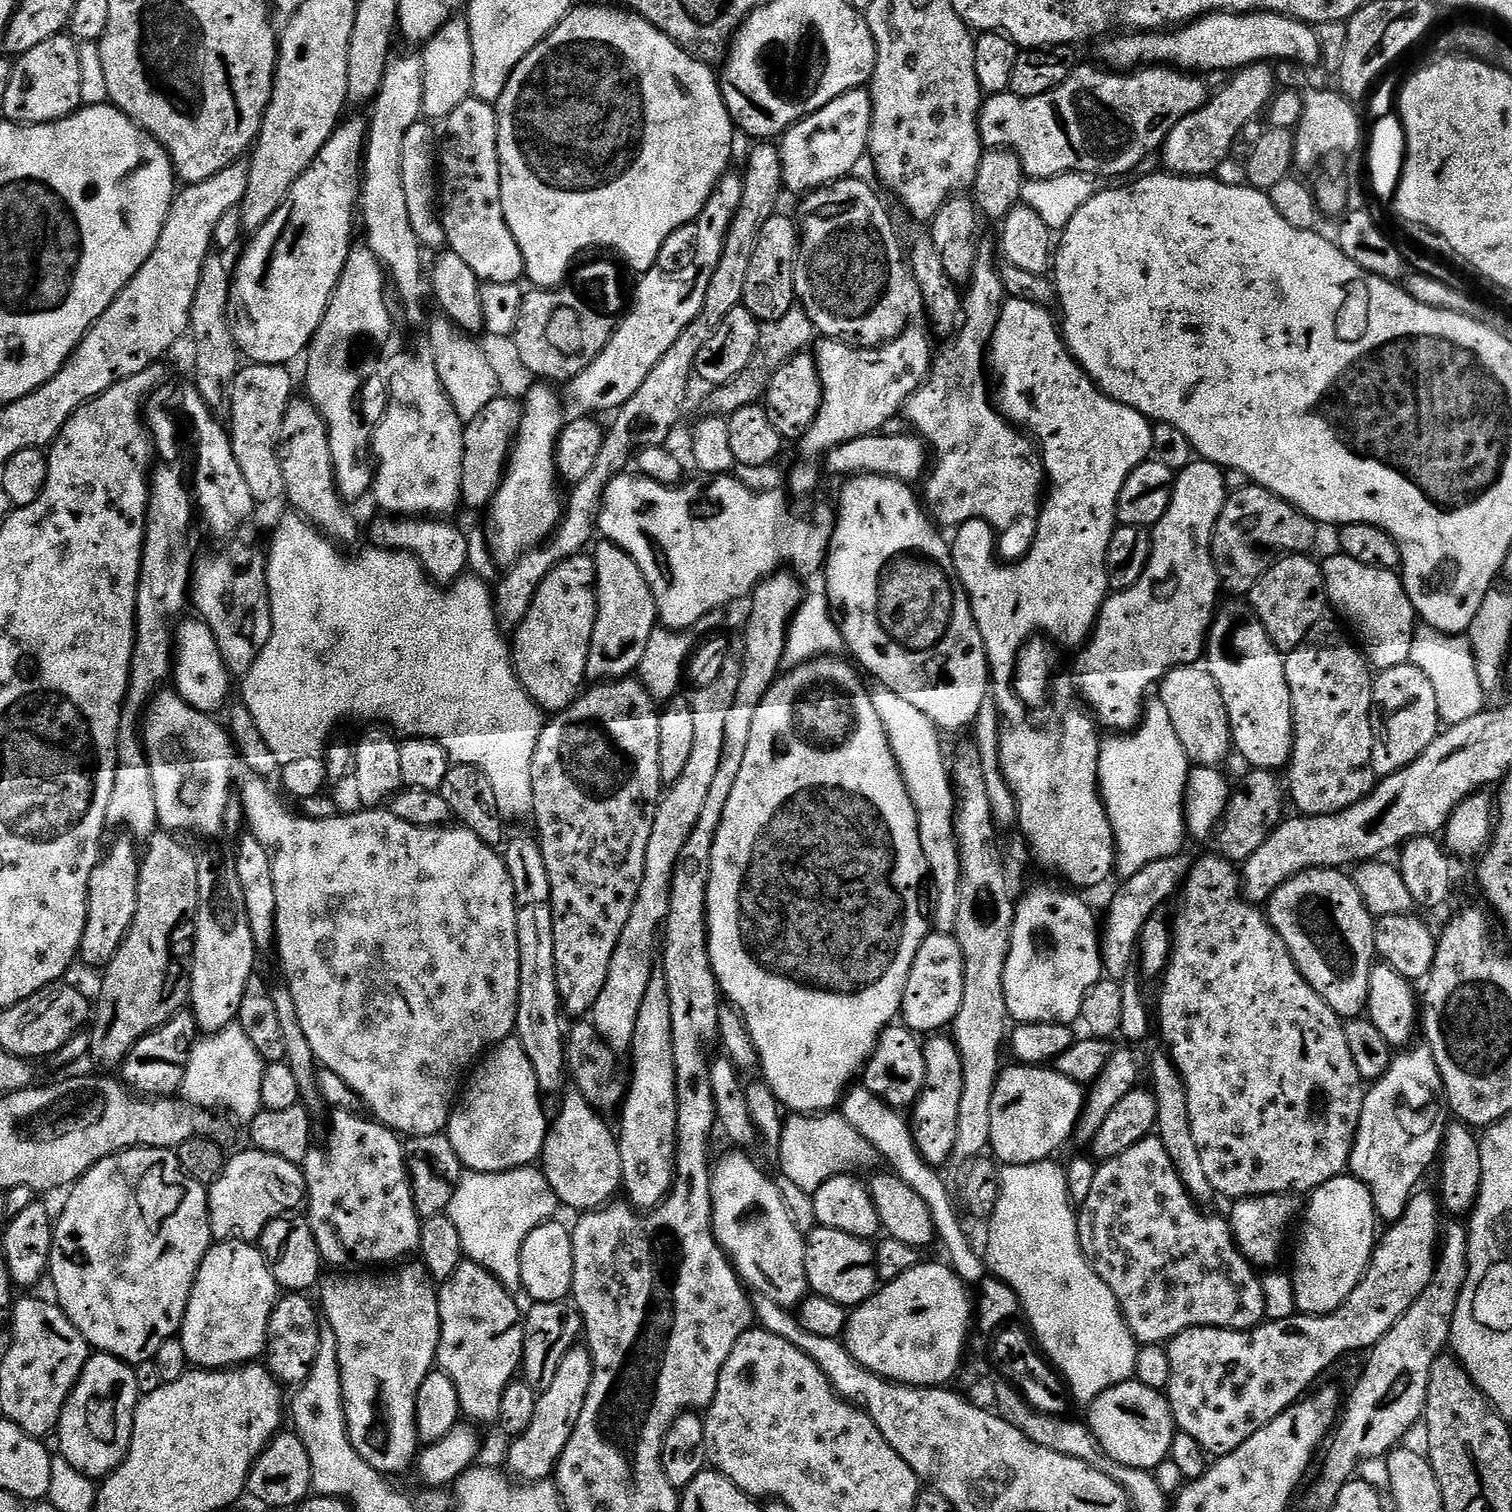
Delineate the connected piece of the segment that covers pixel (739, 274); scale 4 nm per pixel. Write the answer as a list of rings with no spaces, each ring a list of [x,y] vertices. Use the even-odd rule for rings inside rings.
[[[760,142],[748,156],[748,165],[742,171],[744,189],[742,202],[734,214],[728,227],[726,242],[722,250],[722,258],[718,258],[718,266],[714,270],[714,278],[710,278],[710,286],[706,286],[706,298],[699,314],[678,334],[674,346],[662,354],[658,366],[646,374],[646,382],[638,386],[638,390],[615,413],[616,425],[609,427],[604,433],[602,450],[598,450],[598,458],[594,460],[594,470],[582,478],[582,482],[571,485],[564,506],[564,517],[561,518],[556,531],[552,533],[546,546],[528,549],[511,565],[512,568],[494,588],[496,605],[496,621],[505,633],[515,633],[516,627],[526,618],[530,610],[530,602],[534,602],[534,594],[538,594],[538,586],[561,562],[571,556],[579,556],[585,551],[588,543],[593,543],[592,535],[598,532],[600,507],[604,501],[606,486],[615,476],[623,476],[629,471],[628,463],[641,449],[667,445],[668,435],[672,427],[680,420],[684,412],[684,403],[688,400],[688,383],[694,380],[696,359],[706,346],[706,342],[714,334],[716,327],[730,314],[730,310],[741,307],[746,290],[746,274],[750,274],[750,262],[754,258],[754,250],[758,246],[758,238],[762,234],[762,226],[770,217],[777,215],[776,199],[785,191],[782,174],[782,158],[780,149],[775,143]]]

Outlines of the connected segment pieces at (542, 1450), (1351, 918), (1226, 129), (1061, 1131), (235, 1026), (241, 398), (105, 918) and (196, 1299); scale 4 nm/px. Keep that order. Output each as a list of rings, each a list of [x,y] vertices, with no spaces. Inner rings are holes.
[[[573,1346],[566,1354],[566,1358],[562,1358],[550,1390],[539,1393],[534,1410],[534,1422],[521,1436],[515,1437],[509,1443],[512,1445],[508,1448],[509,1469],[507,1468],[507,1471],[517,1481],[547,1481],[555,1473],[556,1463],[560,1461],[562,1450],[566,1448],[566,1442],[570,1442],[572,1425],[576,1423],[578,1414],[582,1414],[582,1406],[586,1402],[591,1381],[591,1352],[587,1347]]]
[[[1311,868],[1310,870],[1306,870],[1294,878],[1290,878],[1286,882],[1282,882],[1282,886],[1278,886],[1278,890],[1274,890],[1274,894],[1268,899],[1266,905],[1266,915],[1269,922],[1276,927],[1276,933],[1286,942],[1286,946],[1290,950],[1290,954],[1294,958],[1298,970],[1306,978],[1306,982],[1324,999],[1324,1001],[1326,1001],[1327,1004],[1329,1004],[1331,1008],[1334,1009],[1334,1011],[1336,1011],[1337,1016],[1341,1018],[1363,1017],[1368,1007],[1370,974],[1372,973],[1372,966],[1377,959],[1378,953],[1376,950],[1376,920],[1374,919],[1371,910],[1366,906],[1364,895],[1358,890],[1355,879],[1353,879],[1347,871],[1338,868]]]
[[[1268,62],[1249,64],[1247,68],[1241,68],[1235,73],[1233,80],[1228,80],[1220,89],[1211,93],[1208,103],[1202,105],[1194,114],[1182,118],[1174,130],[1164,140],[1158,153],[1160,163],[1173,176],[1212,176],[1224,164],[1224,159],[1232,152],[1240,131],[1255,118],[1267,109],[1274,93],[1277,91],[1276,76],[1272,73],[1273,65]]]
[[[1021,1063],[1012,1067],[1016,1068],[1005,1067],[998,1081],[998,1118],[992,1121],[990,1148],[995,1159],[1005,1165],[1039,1164],[1055,1157],[1055,1152],[1068,1139],[1073,1139],[1086,1103],[1086,1092],[1051,1067]]]
[[[233,1022],[220,1032],[213,1032],[197,1039],[183,1065],[184,1092],[183,1099],[198,1108],[220,1110],[225,1108],[233,1112],[244,1122],[252,1121],[262,1110],[262,1078],[265,1063],[258,1050],[254,1050],[254,1042],[246,1038],[239,1023]]]
[[[249,363],[241,367],[232,387],[230,435],[234,458],[238,458],[238,466],[246,477],[246,486],[250,486],[253,500],[261,505],[284,496],[282,466],[276,450],[286,406],[294,398],[292,376],[288,371],[283,364]]]
[[[131,839],[116,840],[107,845],[102,859],[90,874],[88,883],[88,913],[86,930],[82,930],[80,943],[81,961],[85,960],[92,968],[103,969],[118,954],[128,927],[134,922],[138,910],[138,882],[140,881],[141,853],[136,852],[137,845]]]
[[[221,1240],[202,1258],[178,1337],[189,1365],[200,1370],[231,1370],[265,1355],[268,1323],[276,1308],[278,1285],[256,1244]]]

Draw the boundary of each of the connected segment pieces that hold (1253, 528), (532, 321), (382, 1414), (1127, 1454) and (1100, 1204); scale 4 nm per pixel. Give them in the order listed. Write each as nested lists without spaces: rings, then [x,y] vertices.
[[[1249,486],[1232,492],[1212,532],[1212,557],[1225,593],[1251,593],[1252,587],[1281,556],[1308,554],[1316,544],[1318,525],[1270,490]]]
[[[596,260],[585,268],[577,267],[571,277],[572,288],[524,292],[522,310],[514,339],[522,361],[536,378],[544,382],[573,380],[612,340],[618,321],[626,311],[624,280],[608,260]]]
[[[412,1262],[401,1263],[391,1270],[377,1271],[380,1272],[377,1276],[325,1275],[318,1288],[318,1304],[323,1319],[331,1324],[338,1338],[348,1437],[358,1454],[366,1458],[368,1465],[385,1474],[411,1469],[418,1459],[418,1449],[422,1444],[416,1431],[418,1392],[429,1372],[433,1371],[440,1345],[440,1297],[437,1285],[424,1269],[423,1263],[408,1263]]]
[[[1133,1378],[1113,1388],[1108,1388],[1101,1396],[1091,1401],[1086,1417],[1086,1424],[1093,1436],[1096,1437],[1100,1448],[1118,1463],[1128,1467],[1155,1470],[1160,1463],[1169,1459],[1172,1448],[1172,1439],[1178,1436],[1176,1421],[1172,1419],[1172,1405],[1168,1403],[1168,1397],[1163,1391],[1141,1384]]]
[[[1153,1134],[1126,1154],[1097,1167],[1090,1194],[1078,1208],[1078,1234],[1098,1278],[1110,1286],[1137,1345],[1164,1344],[1187,1328],[1233,1328],[1246,1332],[1265,1323],[1264,1295],[1257,1269],[1240,1252],[1232,1225],[1220,1216],[1203,1216],[1178,1174],[1166,1146]]]

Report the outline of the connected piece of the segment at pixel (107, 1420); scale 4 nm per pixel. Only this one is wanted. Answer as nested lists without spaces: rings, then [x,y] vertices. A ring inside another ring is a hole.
[[[96,1352],[89,1355],[76,1387],[72,1389],[64,1404],[58,1425],[61,1434],[59,1455],[64,1456],[76,1470],[88,1476],[92,1481],[103,1481],[104,1477],[116,1471],[126,1458],[128,1447],[132,1441],[136,1405],[142,1399],[140,1384],[136,1381],[136,1372],[137,1369],[133,1365],[124,1363],[116,1356],[111,1356],[109,1352]]]

